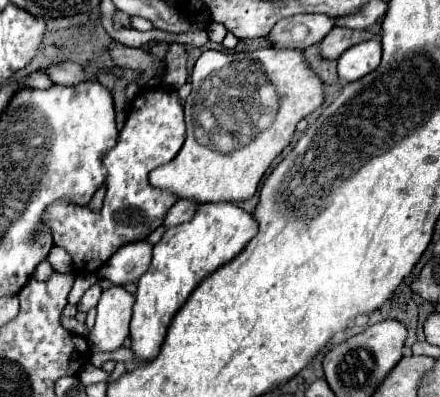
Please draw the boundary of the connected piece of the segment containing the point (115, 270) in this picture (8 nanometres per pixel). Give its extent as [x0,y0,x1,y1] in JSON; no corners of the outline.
[101,241,151,285]

